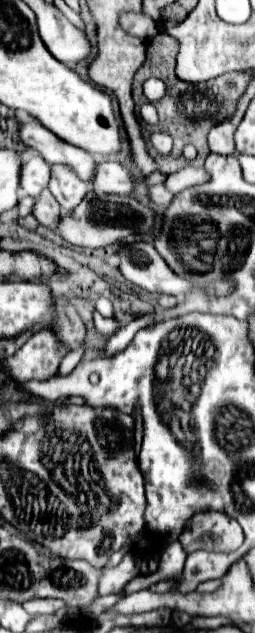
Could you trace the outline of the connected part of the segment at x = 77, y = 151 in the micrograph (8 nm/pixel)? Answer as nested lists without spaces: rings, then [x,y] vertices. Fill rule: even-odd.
[[[20,122],[20,140],[28,148],[34,148],[48,164],[66,164],[74,168],[80,180],[84,180],[86,186],[92,190],[92,176],[96,168],[94,156],[90,156],[82,148],[64,142],[38,122]]]

